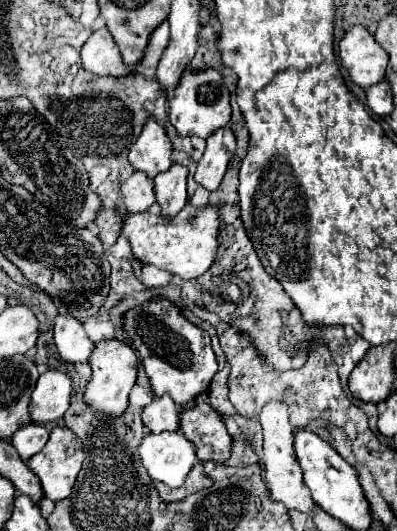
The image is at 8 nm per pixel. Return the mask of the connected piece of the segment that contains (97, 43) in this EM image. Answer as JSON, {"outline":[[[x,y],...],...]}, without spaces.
{"outline":[[[106,28],[96,30],[82,48],[84,70],[98,76],[126,76],[136,70],[136,66],[126,66],[120,50]]]}

